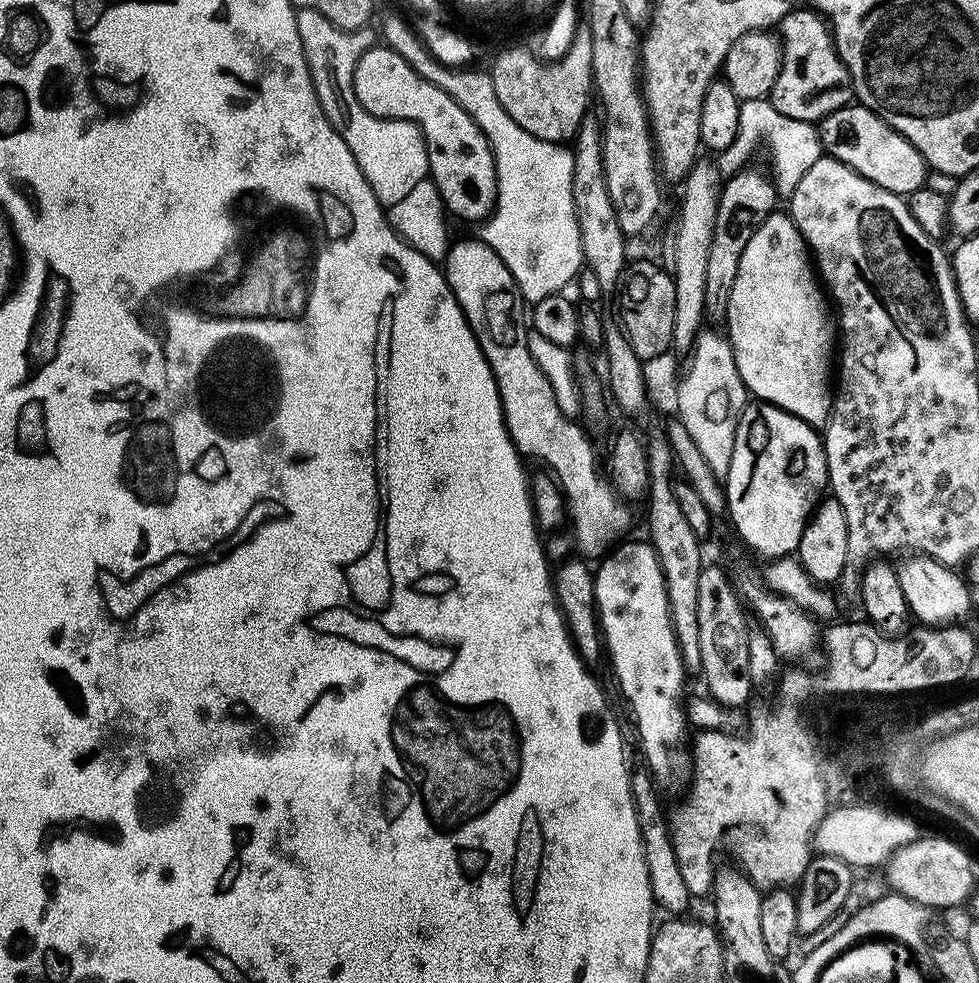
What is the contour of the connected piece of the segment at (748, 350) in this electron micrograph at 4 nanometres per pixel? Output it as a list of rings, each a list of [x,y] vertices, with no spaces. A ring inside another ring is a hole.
[[[773,214],[766,218],[766,222],[762,222],[762,226],[758,226],[758,230],[754,230],[754,238],[750,238],[750,242],[746,246],[746,254],[742,254],[742,262],[738,262],[738,278],[732,287],[730,294],[730,306],[728,307],[728,319],[726,321],[726,339],[732,345],[732,356],[736,359],[738,366],[738,374],[742,378],[744,387],[757,401],[773,404],[782,410],[786,410],[790,414],[794,414],[798,418],[802,418],[812,428],[823,429],[828,422],[828,415],[832,413],[832,398],[834,395],[833,385],[828,384],[828,375],[834,372],[834,320],[828,317],[828,308],[830,312],[830,304],[826,299],[825,289],[822,287],[821,281],[818,279],[817,273],[814,271],[813,261],[810,259],[810,249],[804,243],[804,236],[796,228],[791,215]]]

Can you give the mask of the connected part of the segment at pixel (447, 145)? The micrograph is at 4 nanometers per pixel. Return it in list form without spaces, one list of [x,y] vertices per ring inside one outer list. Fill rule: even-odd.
[[[373,46],[362,53],[354,66],[352,89],[360,105],[372,116],[409,120],[418,125],[428,151],[430,179],[449,213],[475,222],[492,215],[496,207],[496,158],[474,118],[450,94],[416,75],[406,58],[387,46]]]

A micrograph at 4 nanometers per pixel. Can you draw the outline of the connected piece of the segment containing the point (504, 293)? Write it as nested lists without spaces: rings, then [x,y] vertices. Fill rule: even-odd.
[[[473,238],[473,240],[460,240],[451,245],[444,255],[442,261],[442,271],[444,274],[444,280],[450,286],[450,290],[454,294],[454,298],[458,302],[458,306],[462,310],[462,314],[466,318],[466,322],[470,326],[470,330],[474,334],[474,338],[478,342],[478,346],[482,350],[482,354],[486,358],[486,362],[490,366],[490,370],[494,374],[494,382],[498,386],[498,394],[500,395],[500,405],[502,406],[502,414],[504,415],[504,425],[506,430],[510,434],[510,438],[514,442],[516,451],[520,453],[521,457],[529,458],[532,456],[542,460],[550,469],[548,469],[555,478],[558,485],[561,487],[561,491],[564,494],[566,516],[569,525],[572,524],[572,538],[574,544],[579,552],[577,552],[583,559],[593,560],[601,559],[623,536],[621,536],[632,518],[627,508],[627,503],[620,500],[616,495],[616,492],[611,486],[611,481],[603,476],[603,473],[598,470],[598,460],[596,458],[596,452],[586,436],[585,432],[576,425],[573,419],[562,414],[562,410],[558,410],[558,402],[554,402],[554,389],[550,387],[550,381],[546,378],[546,374],[542,374],[542,370],[538,366],[538,362],[534,362],[534,354],[530,354],[530,346],[528,345],[528,334],[530,331],[529,325],[526,323],[526,301],[523,296],[520,295],[519,290],[516,288],[514,278],[510,274],[510,270],[506,270],[506,266],[502,262],[502,258],[498,258],[498,254],[479,238]]]

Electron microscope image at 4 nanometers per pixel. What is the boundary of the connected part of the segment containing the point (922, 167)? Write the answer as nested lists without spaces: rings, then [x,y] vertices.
[[[849,102],[845,108],[834,110],[818,124],[823,151],[829,157],[853,168],[869,184],[877,184],[896,196],[905,198],[925,187],[930,169],[922,154],[909,140],[902,138],[878,114],[859,102]]]

